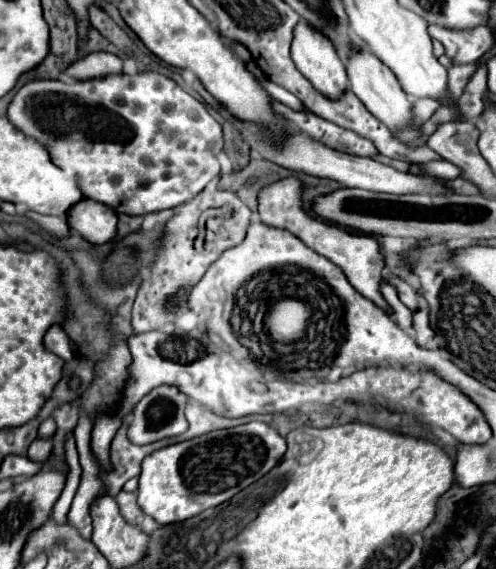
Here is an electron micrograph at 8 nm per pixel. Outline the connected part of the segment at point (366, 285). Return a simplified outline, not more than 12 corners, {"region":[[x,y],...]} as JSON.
{"region":[[302,182],[258,196],[258,218],[340,266],[354,288],[380,296],[384,260],[372,236],[304,212]]}

